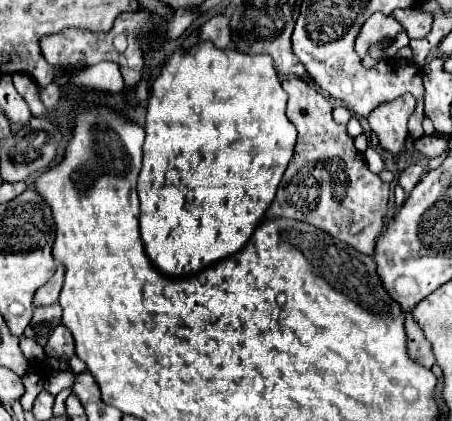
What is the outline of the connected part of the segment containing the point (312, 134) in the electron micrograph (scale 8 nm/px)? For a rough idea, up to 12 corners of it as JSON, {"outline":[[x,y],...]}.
{"outline":[[285,78],[293,160],[265,218],[373,254],[389,202],[333,104]]}

